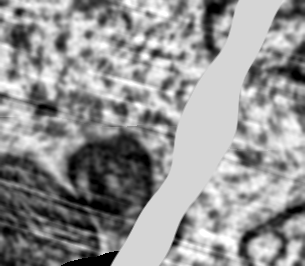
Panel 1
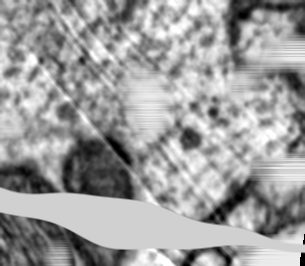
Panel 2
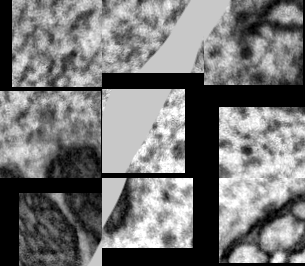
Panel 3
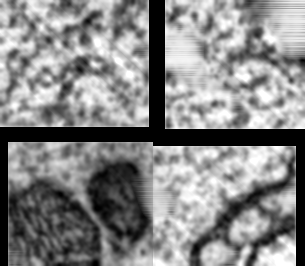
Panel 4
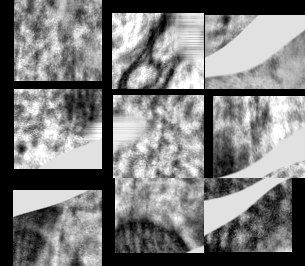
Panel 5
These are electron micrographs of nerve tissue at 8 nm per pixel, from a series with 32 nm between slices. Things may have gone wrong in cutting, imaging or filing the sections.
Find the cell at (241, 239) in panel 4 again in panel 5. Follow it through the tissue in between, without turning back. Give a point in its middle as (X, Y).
(169, 44)

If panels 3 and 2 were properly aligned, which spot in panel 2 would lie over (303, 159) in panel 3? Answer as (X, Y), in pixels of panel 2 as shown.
(266, 120)

